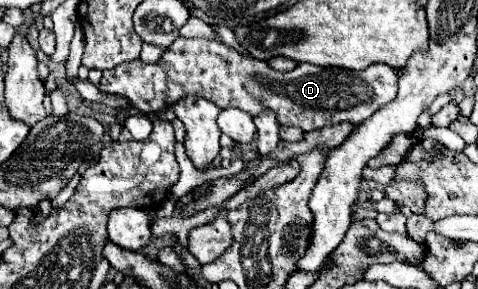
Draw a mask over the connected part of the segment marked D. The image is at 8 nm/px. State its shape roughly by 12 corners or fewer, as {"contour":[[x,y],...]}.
{"contour":[[176,38],[98,90],[158,114],[184,96],[310,132],[396,98],[396,70],[278,72],[220,40]]}

